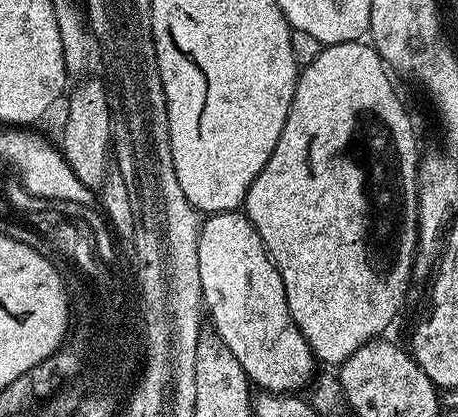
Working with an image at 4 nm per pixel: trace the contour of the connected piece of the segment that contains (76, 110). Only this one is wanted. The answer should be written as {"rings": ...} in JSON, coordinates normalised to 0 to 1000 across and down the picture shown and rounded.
{"rings":[[[203,187],[179,192],[172,199],[177,204],[157,223],[129,343],[159,415],[181,444],[212,458],[227,444],[242,405],[245,285],[236,211],[218,187]]]}

